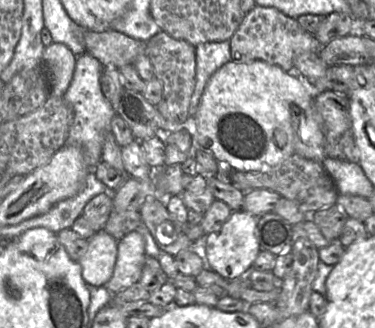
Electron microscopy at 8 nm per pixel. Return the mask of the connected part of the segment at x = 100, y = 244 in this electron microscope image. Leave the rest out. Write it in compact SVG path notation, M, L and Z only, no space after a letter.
M104 230L95 232L88 239L87 250L78 261L87 285L103 286L111 278L117 257L118 241Z

